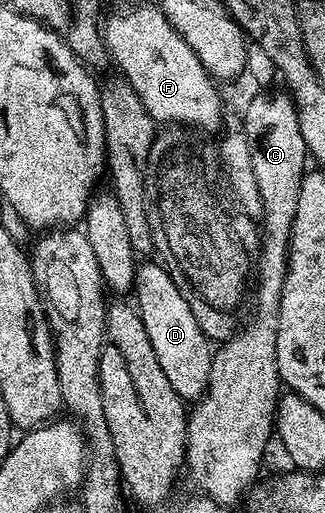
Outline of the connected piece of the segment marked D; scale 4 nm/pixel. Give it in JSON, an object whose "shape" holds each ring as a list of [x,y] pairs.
{"shape":[[[139,263],[138,273],[134,275],[133,295],[138,295],[136,307],[144,322],[144,330],[148,333],[148,342],[152,342],[152,350],[156,350],[156,359],[160,367],[172,382],[172,390],[181,396],[183,401],[197,401],[206,392],[208,374],[210,373],[211,341],[200,330],[200,322],[192,314],[192,306],[184,302],[184,294],[176,290],[176,282],[161,263]]]}

